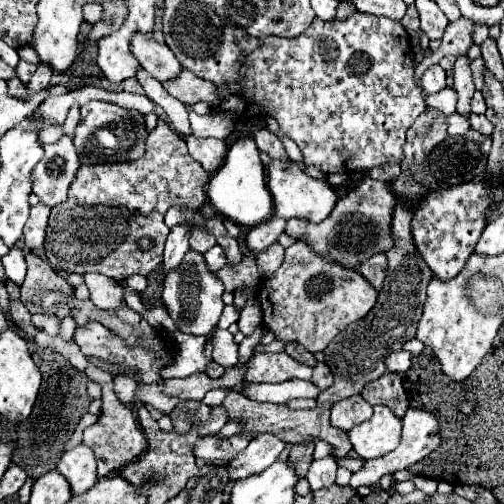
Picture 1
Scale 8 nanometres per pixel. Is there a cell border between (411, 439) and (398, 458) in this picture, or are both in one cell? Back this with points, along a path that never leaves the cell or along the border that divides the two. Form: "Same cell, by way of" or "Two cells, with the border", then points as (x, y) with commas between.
Same cell, by way of (403, 448)

